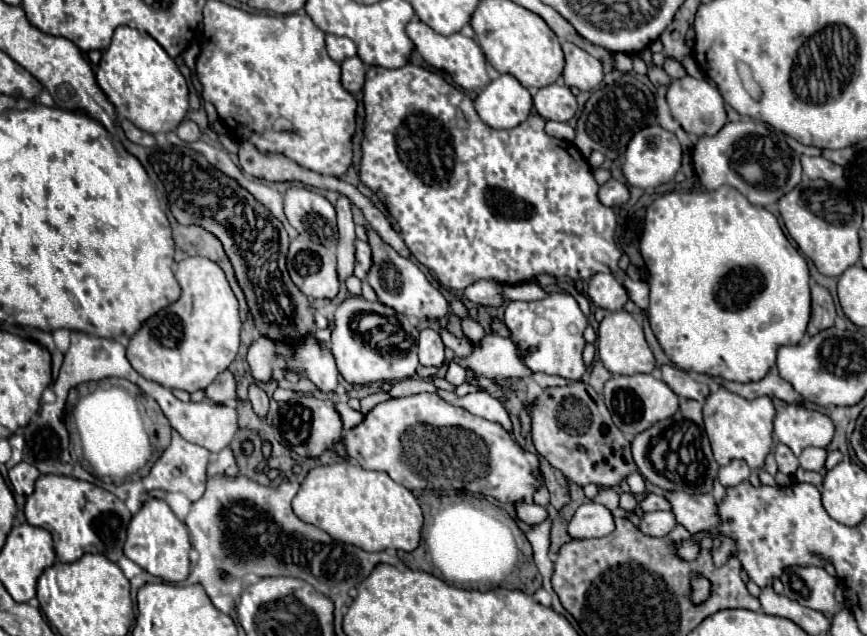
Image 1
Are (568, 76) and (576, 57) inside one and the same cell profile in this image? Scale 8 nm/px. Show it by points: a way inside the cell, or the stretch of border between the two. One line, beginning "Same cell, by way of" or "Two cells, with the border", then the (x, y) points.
Same cell, by way of (571, 67)

